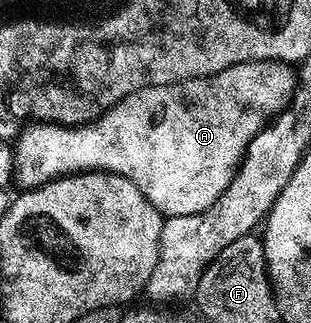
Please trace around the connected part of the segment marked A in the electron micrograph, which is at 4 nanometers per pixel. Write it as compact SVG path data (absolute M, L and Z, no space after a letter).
M248 61L209 77L140 89L114 109L108 109L104 117L76 129L52 123L33 127L29 137L16 144L21 149L89 149L89 157L81 157L82 171L116 171L131 179L166 218L195 215L211 207L215 199L227 191L238 165L245 158L245 148L270 119L277 117L290 104L294 84L295 73L288 64Z

